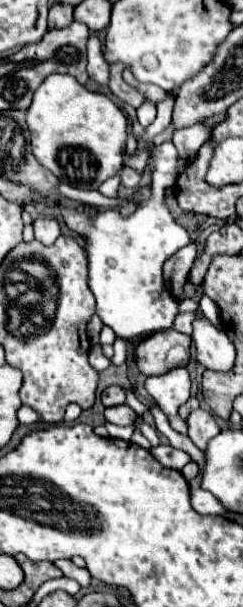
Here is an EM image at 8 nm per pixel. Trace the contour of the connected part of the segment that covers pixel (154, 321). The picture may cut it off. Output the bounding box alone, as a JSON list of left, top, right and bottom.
[62,90,190,338]

